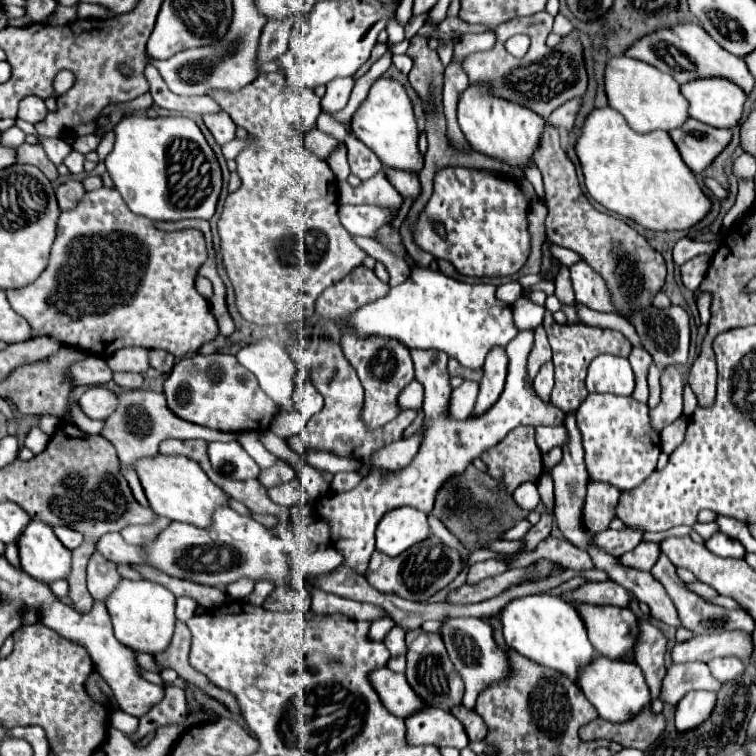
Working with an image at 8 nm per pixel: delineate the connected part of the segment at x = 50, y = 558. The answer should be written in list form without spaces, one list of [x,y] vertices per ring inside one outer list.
[[[30,521],[20,537],[18,549],[22,569],[30,577],[42,583],[68,579],[72,571],[72,551],[66,549],[58,537],[54,537],[50,525],[42,521]]]

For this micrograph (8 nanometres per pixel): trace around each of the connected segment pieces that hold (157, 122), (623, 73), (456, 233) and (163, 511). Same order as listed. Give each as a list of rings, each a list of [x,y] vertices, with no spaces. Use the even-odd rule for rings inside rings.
[[[126,115],[116,127],[116,143],[106,157],[106,169],[120,191],[122,199],[132,213],[148,217],[152,221],[178,221],[188,217],[210,219],[216,211],[216,203],[222,189],[222,171],[218,159],[204,139],[198,125],[188,117],[140,117]]]
[[[612,57],[606,65],[606,95],[610,101],[610,107],[616,109],[628,125],[638,131],[672,131],[674,127],[682,127],[686,123],[688,115],[688,103],[686,97],[682,97],[680,85],[672,75],[666,75],[658,71],[654,65],[648,65],[644,61],[632,59],[632,57]]]
[[[446,167],[434,177],[434,193],[418,217],[414,237],[424,251],[450,261],[462,275],[512,275],[520,271],[530,253],[526,211],[528,205],[516,181],[490,177],[478,169]],[[436,223],[444,227],[444,237],[436,233]]]
[[[156,455],[154,459],[140,459],[136,473],[142,481],[144,493],[150,501],[150,507],[170,521],[182,521],[196,527],[210,527],[210,519],[218,507],[228,507],[230,497],[214,485],[210,479],[200,479],[200,465],[182,457],[164,457]]]

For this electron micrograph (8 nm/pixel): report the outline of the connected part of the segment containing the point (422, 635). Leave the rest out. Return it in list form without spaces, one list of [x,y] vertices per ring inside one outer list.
[[[414,629],[406,633],[406,679],[412,685],[412,689],[432,707],[448,711],[452,705],[462,701],[464,695],[464,683],[456,675],[454,665],[448,659],[446,647],[442,643],[440,633],[426,633],[424,629]]]

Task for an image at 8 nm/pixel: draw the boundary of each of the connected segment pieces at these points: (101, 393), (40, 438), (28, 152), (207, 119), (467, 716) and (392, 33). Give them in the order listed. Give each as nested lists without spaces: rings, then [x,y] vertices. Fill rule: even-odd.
[[[106,385],[88,387],[88,391],[80,397],[82,411],[90,419],[108,419],[118,403],[118,393],[108,389]]]
[[[32,427],[30,433],[24,439],[24,447],[28,447],[32,453],[42,453],[46,449],[46,445],[48,445],[48,439],[50,437],[44,431],[40,431],[38,427]]]
[[[24,143],[18,151],[16,151],[16,163],[36,165],[50,181],[58,179],[58,171],[56,171],[56,165],[46,157],[44,153],[44,147],[40,143],[36,145],[30,145],[30,143]]]
[[[218,111],[218,113],[206,113],[202,115],[206,127],[210,129],[210,133],[214,135],[214,139],[224,145],[228,143],[230,139],[234,139],[234,121],[230,119],[230,115],[226,115],[226,111]]]
[[[462,703],[458,707],[452,707],[450,711],[456,715],[456,719],[462,721],[470,741],[482,741],[486,737],[486,723],[482,721],[482,717],[476,711],[470,711]]]
[[[392,19],[392,21],[388,23],[388,29],[386,29],[386,31],[388,31],[388,43],[386,43],[386,47],[388,47],[388,53],[390,53],[392,45],[404,41],[404,29],[396,23],[396,19]]]

